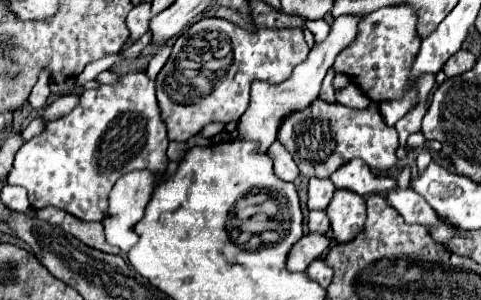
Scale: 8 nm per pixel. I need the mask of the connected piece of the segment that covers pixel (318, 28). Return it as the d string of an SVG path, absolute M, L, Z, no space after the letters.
M318 19L318 21L308 21L304 27L308 27L308 29L314 33L316 43L324 41L324 37L328 35L328 29L330 29L330 25L328 25L324 19Z

